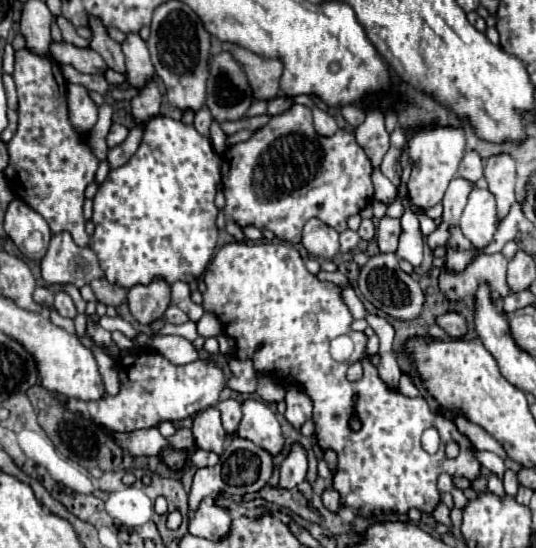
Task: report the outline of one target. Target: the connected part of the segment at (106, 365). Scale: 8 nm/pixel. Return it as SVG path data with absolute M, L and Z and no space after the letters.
M78 336L78 338L94 354L94 360L96 360L98 370L100 370L100 374L104 378L104 384L106 384L106 392L108 394L116 394L116 390L118 390L118 376L116 376L116 370L112 366L114 360L106 352L102 352L98 346L94 346L90 338L86 338L86 336Z

